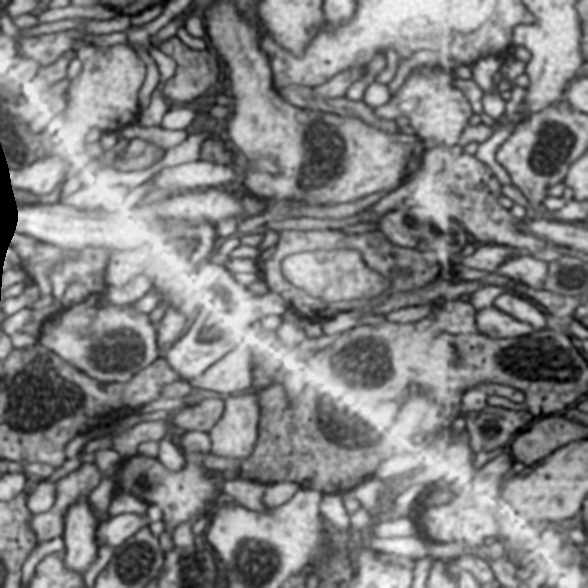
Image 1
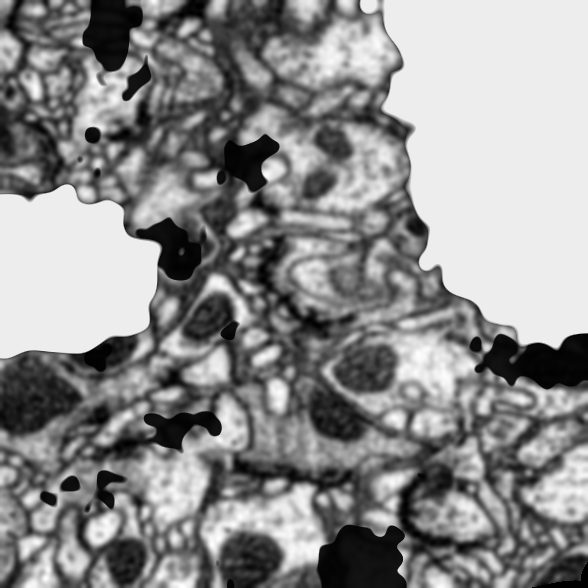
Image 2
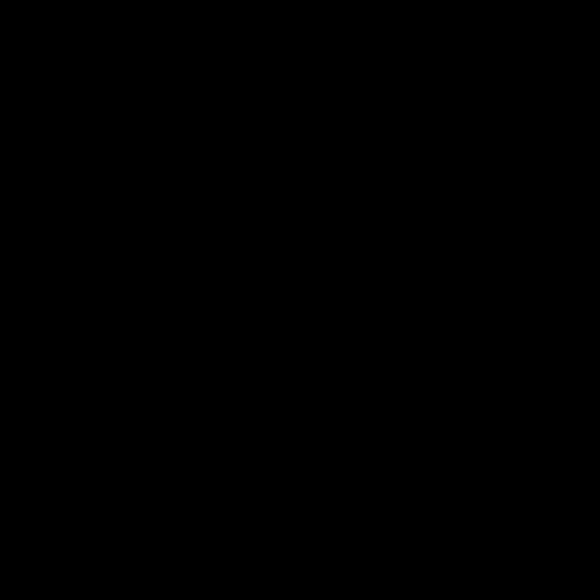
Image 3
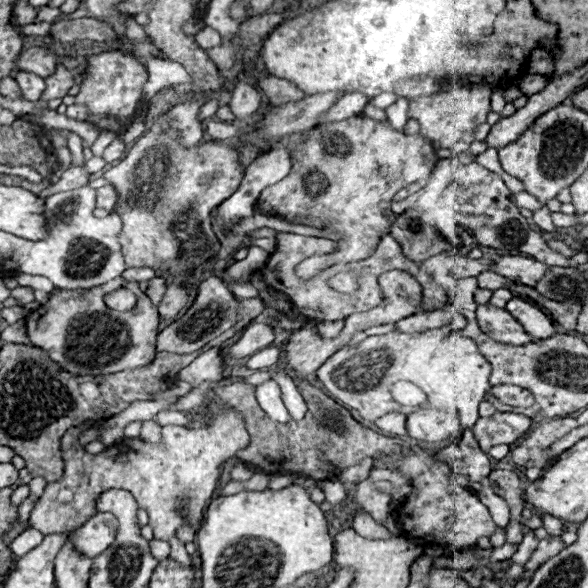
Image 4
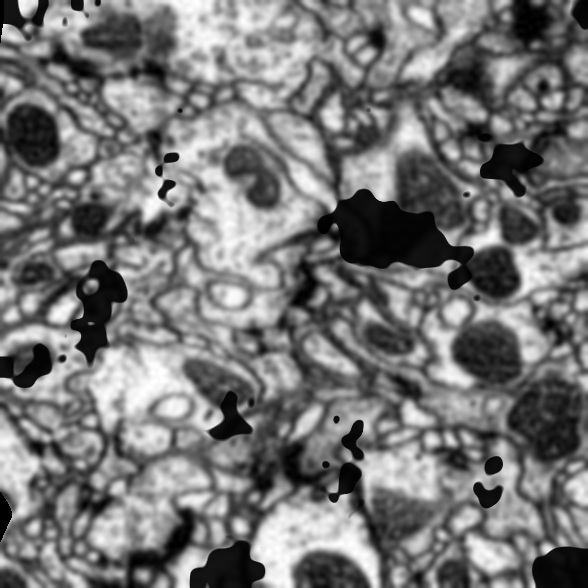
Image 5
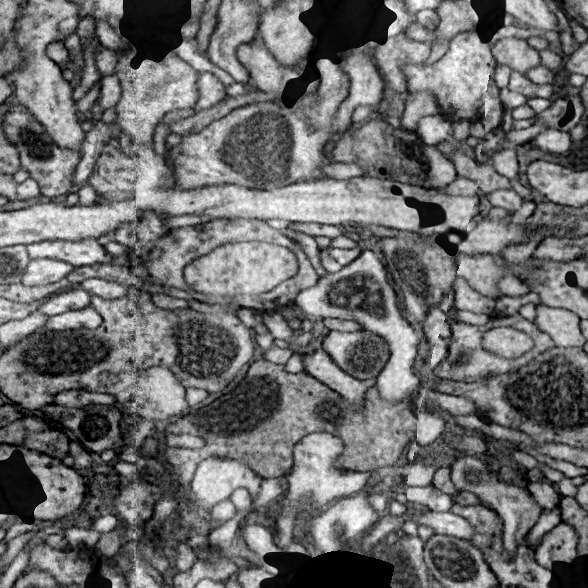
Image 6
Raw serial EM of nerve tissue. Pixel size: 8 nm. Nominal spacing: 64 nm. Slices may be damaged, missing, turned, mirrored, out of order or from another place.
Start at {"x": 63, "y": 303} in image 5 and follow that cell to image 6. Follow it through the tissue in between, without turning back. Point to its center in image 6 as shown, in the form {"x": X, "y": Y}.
{"x": 71, "y": 301}

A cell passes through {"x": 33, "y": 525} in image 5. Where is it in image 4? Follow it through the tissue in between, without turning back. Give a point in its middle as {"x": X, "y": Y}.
{"x": 554, "y": 525}

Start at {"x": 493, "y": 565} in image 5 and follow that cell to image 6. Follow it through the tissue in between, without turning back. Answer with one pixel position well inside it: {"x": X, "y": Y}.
{"x": 446, "y": 523}

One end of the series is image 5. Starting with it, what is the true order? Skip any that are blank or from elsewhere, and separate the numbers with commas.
5, 4, 2, 1, 6

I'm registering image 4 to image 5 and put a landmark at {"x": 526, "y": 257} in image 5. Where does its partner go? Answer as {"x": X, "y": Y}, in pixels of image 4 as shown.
{"x": 52, "y": 245}

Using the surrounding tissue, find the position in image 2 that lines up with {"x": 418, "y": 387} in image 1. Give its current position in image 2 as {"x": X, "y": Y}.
{"x": 425, "y": 393}

